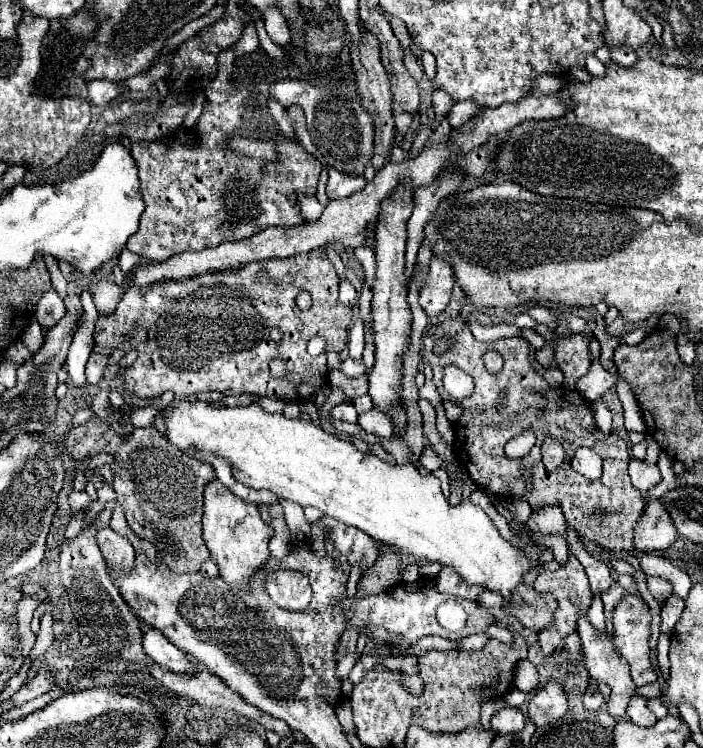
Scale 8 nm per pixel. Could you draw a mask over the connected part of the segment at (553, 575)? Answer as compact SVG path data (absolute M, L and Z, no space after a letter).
M570 556L568 562L556 571L551 572L549 570L544 570L539 574L533 587L537 591L552 593L552 596L556 598L556 602L558 602L558 608L556 608L554 620L552 620L552 626L546 628L546 630L542 630L542 632L538 634L538 642L540 642L542 652L544 652L546 656L552 656L556 650L562 650L562 648L564 648L564 638L566 638L566 634L574 632L578 614L586 612L586 610L590 608L590 604L592 604L592 592L589 581L582 564L580 564L574 556Z

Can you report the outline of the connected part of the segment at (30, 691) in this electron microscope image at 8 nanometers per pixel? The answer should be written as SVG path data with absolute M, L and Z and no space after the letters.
M42 668L34 680L26 682L26 684L12 696L12 704L14 704L14 708L20 708L22 704L34 700L36 696L50 692L54 686L56 686L54 674L52 674L50 670L46 670L46 668Z

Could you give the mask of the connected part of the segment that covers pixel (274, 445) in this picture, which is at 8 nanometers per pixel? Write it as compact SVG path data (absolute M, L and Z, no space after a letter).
M180 400L178 406L164 416L164 420L168 426L166 438L174 446L180 446L182 452L196 446L200 452L224 456L232 462L234 478L242 484L254 490L270 490L278 498L292 500L300 506L314 506L326 516L360 528L398 554L414 556L420 564L438 562L442 566L452 566L468 584L482 584L486 590L500 592L506 600L506 608L510 606L508 600L512 590L522 582L522 574L532 570L536 564L520 548L506 542L498 534L496 526L480 506L474 506L468 500L450 506L436 476L422 476L412 464L388 464L370 452L360 452L352 442L324 432L314 422L304 422L300 418L290 420L284 414L268 414L258 404L244 408L212 408L206 402L190 404L186 400Z

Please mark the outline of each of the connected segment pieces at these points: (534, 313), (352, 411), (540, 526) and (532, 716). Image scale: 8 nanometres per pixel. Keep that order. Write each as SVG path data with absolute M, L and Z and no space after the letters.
M532 306L527 310L527 313L540 324L546 325L548 328L555 330L557 328L557 322L555 321L555 315L547 308L543 306Z
M352 402L338 404L338 406L332 408L332 418L344 420L344 422L356 422L358 420L358 412L356 412L356 408L354 408Z
M546 506L546 508L540 508L540 510L532 512L532 516L528 520L528 526L534 532L540 532L542 536L548 536L548 534L564 536L564 532L566 532L564 522L566 520L564 520L562 510L558 506Z
M550 680L542 690L534 694L534 698L528 704L528 720L542 728L558 718L562 718L568 710L568 700L562 692L562 686L556 680Z

